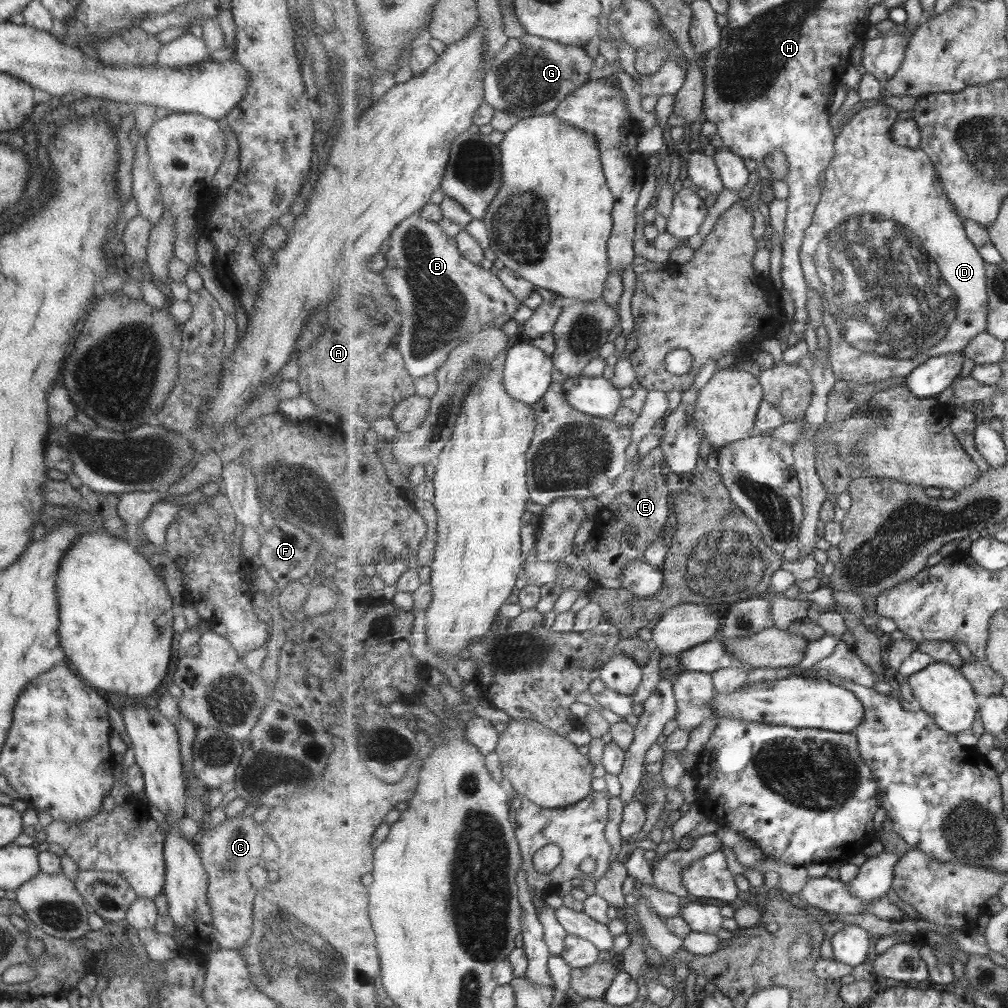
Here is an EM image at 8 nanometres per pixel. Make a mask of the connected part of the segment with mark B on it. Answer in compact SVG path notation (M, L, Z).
M422 210L395 227L378 267L385 276L390 294L398 304L402 326L398 336L398 347L406 362L408 373L415 381L437 373L447 363L449 354L472 334L481 332L499 316L509 316L512 319L521 308L521 304L524 304L524 300L516 297L497 274L465 257L456 237L449 236L437 221L427 220L422 215Z

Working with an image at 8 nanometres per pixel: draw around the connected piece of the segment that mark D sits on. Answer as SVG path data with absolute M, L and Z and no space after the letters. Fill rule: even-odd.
M879 103L872 107L860 109L848 120L836 138L835 158L826 168L825 184L822 188L822 197L816 208L813 224L805 235L800 257L804 275L811 288L814 288L827 304L824 313L825 326L830 338L829 354L835 377L847 383L873 384L895 377L907 379L921 364L937 356L947 356L949 353L963 353L965 347L982 332L987 331L989 314L989 293L986 275L988 265L981 256L980 249L968 237L964 220L956 211L956 206L945 190L940 172L928 153L917 147L912 149L905 145L898 145L892 132L899 121L899 110L887 104Z

